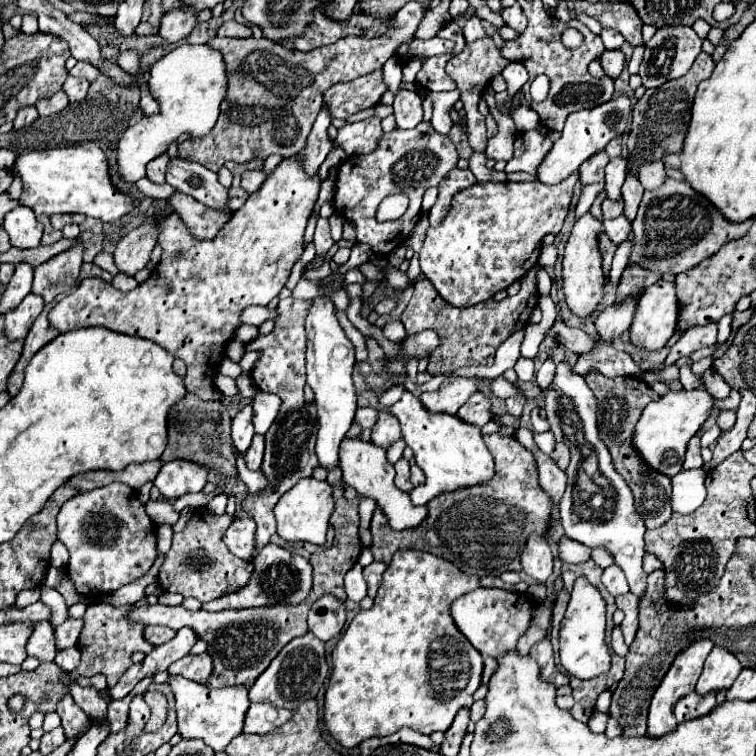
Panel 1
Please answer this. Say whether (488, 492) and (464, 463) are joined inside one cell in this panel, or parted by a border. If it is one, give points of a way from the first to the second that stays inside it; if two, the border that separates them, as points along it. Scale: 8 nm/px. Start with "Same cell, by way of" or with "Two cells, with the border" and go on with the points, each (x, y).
Two cells, with the border (426, 506), (429, 501), (432, 501), (441, 493), (480, 485), (494, 477), (494, 459), (486, 448), (482, 436)

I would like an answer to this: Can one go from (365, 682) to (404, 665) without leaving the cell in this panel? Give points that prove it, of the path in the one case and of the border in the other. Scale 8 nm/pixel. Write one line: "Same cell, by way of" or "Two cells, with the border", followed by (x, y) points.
Same cell, by way of (377, 675)

